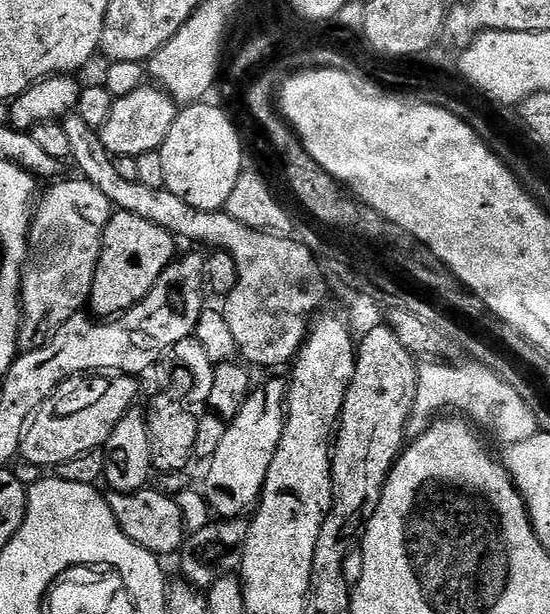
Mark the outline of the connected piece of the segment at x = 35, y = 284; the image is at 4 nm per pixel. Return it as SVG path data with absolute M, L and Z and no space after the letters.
M85 179L66 180L51 184L54 186L37 198L30 218L30 252L22 271L22 322L18 328L18 348L23 353L45 345L60 326L87 308L96 263L102 254L102 233L112 216L110 201L100 187Z

